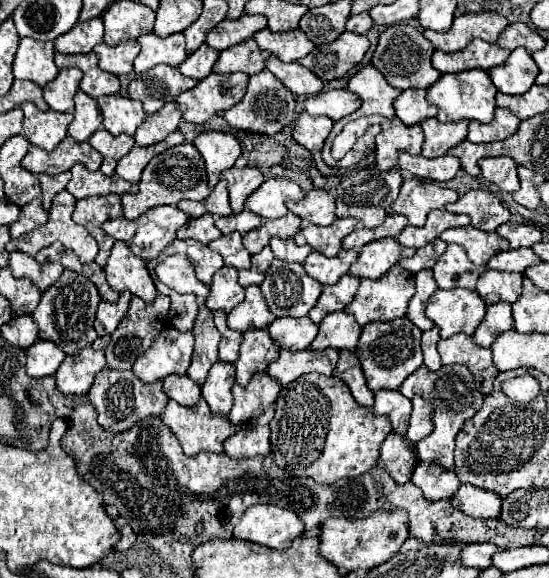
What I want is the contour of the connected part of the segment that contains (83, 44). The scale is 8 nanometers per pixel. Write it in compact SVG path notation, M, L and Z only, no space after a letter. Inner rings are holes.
M89 20L79 22L71 32L55 38L55 50L61 54L87 54L93 50L93 46L103 42L103 22Z

